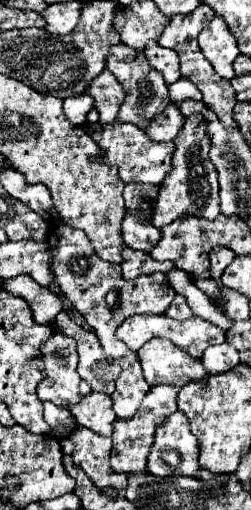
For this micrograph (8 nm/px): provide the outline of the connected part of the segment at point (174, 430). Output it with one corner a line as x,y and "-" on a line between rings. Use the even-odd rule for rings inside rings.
176,412
172,416
168,416
168,422
164,422
162,426
158,426
156,430
156,440
152,446
152,452
148,456
148,472
152,472
154,476
192,476
192,478
200,478
200,480
210,480
210,478
218,478
222,484
228,482
228,474
212,474
204,468
200,468
198,464
198,442
194,438
194,434
190,432
188,426
188,418
184,418
182,412

